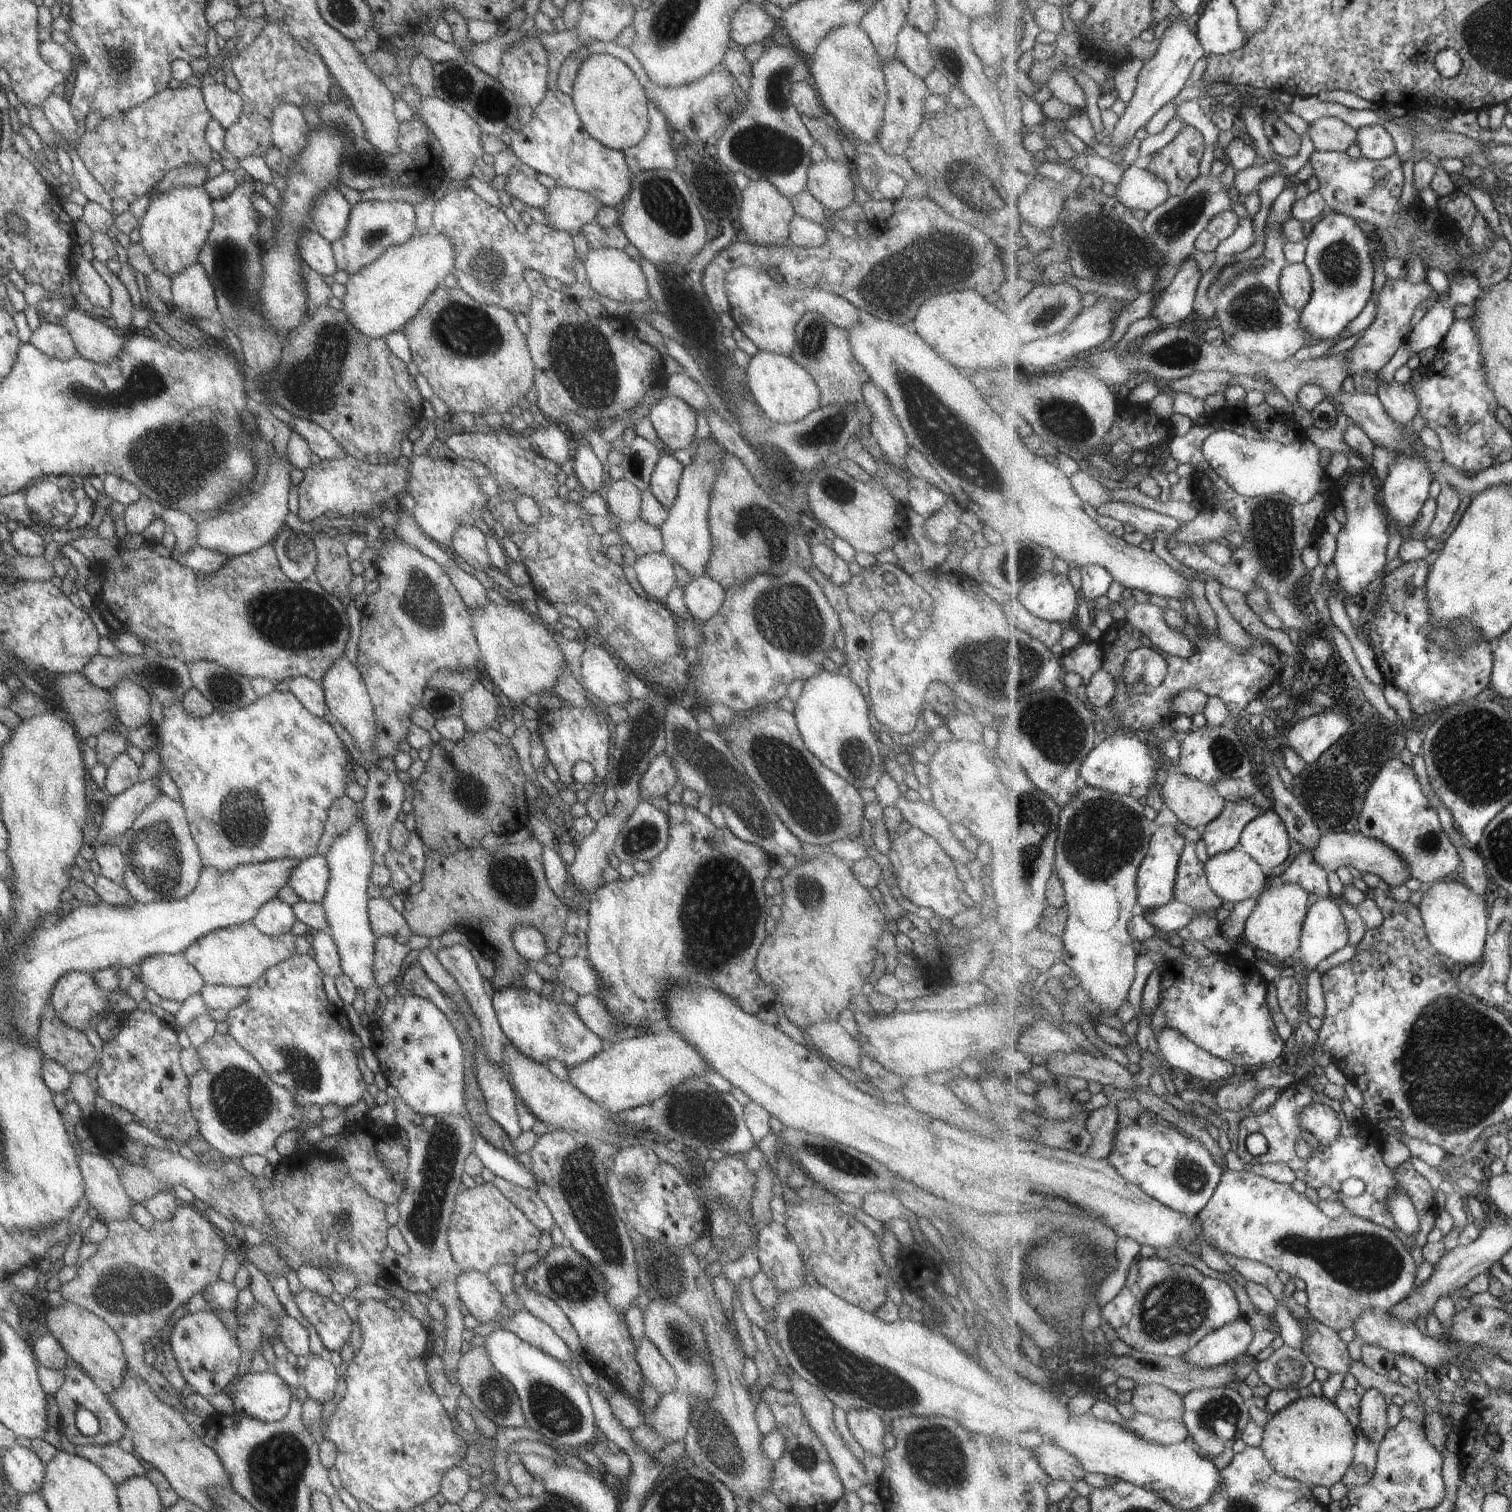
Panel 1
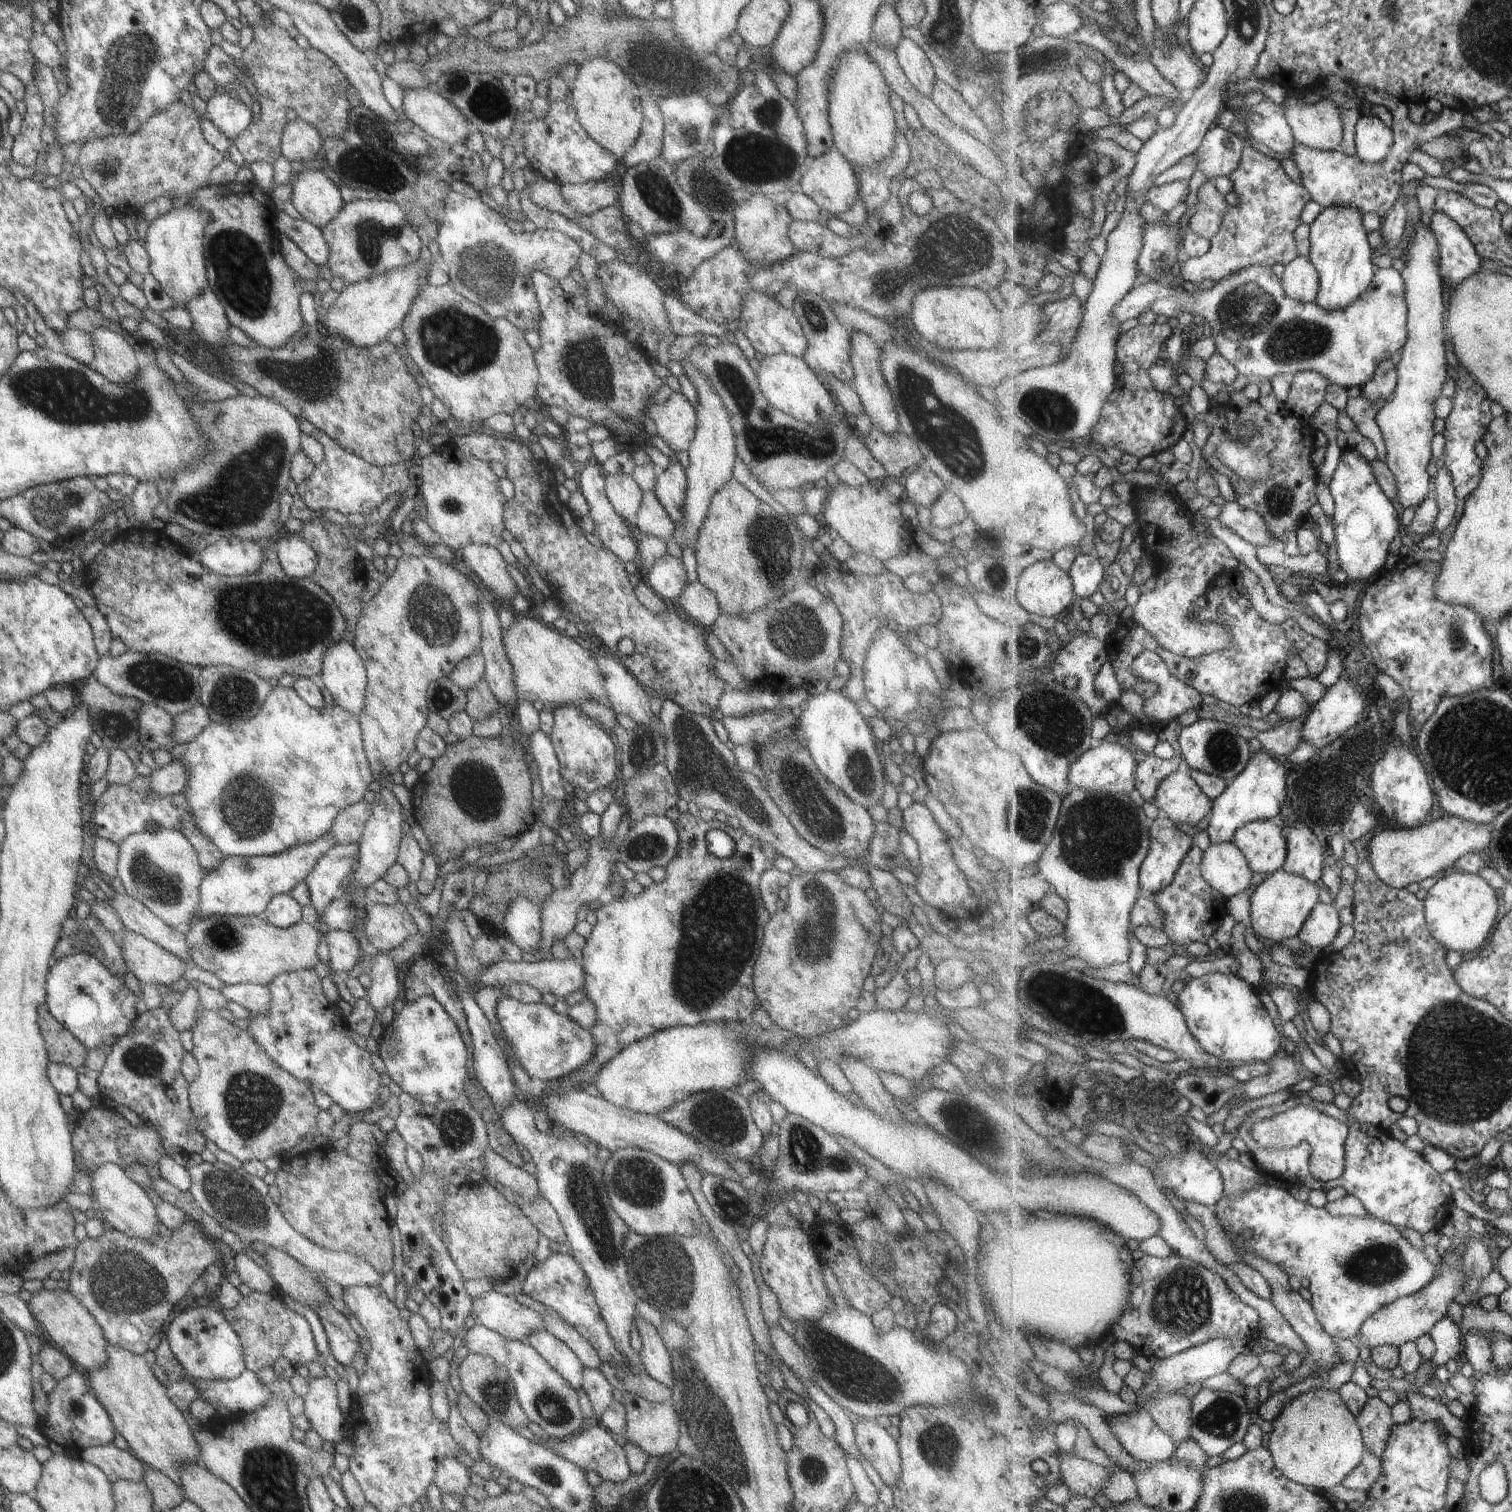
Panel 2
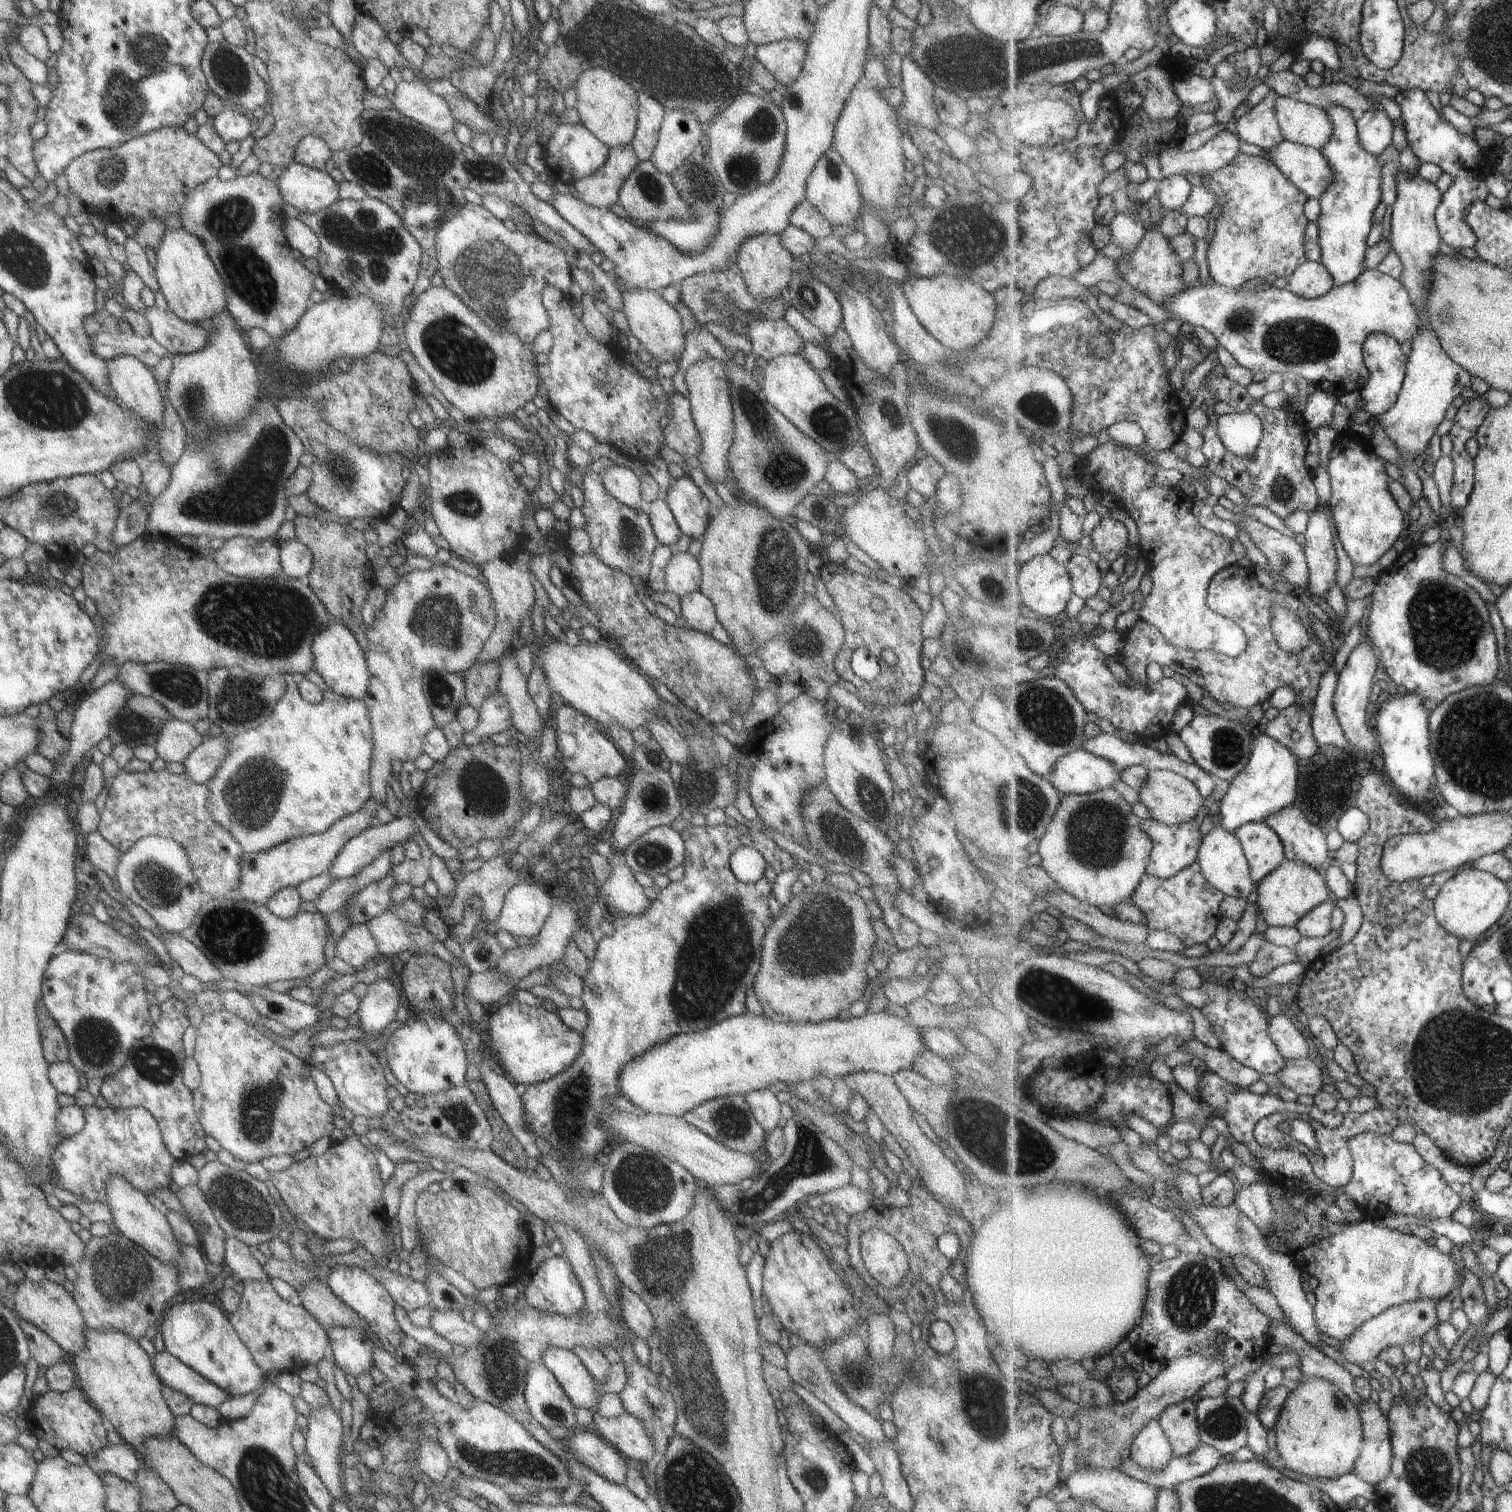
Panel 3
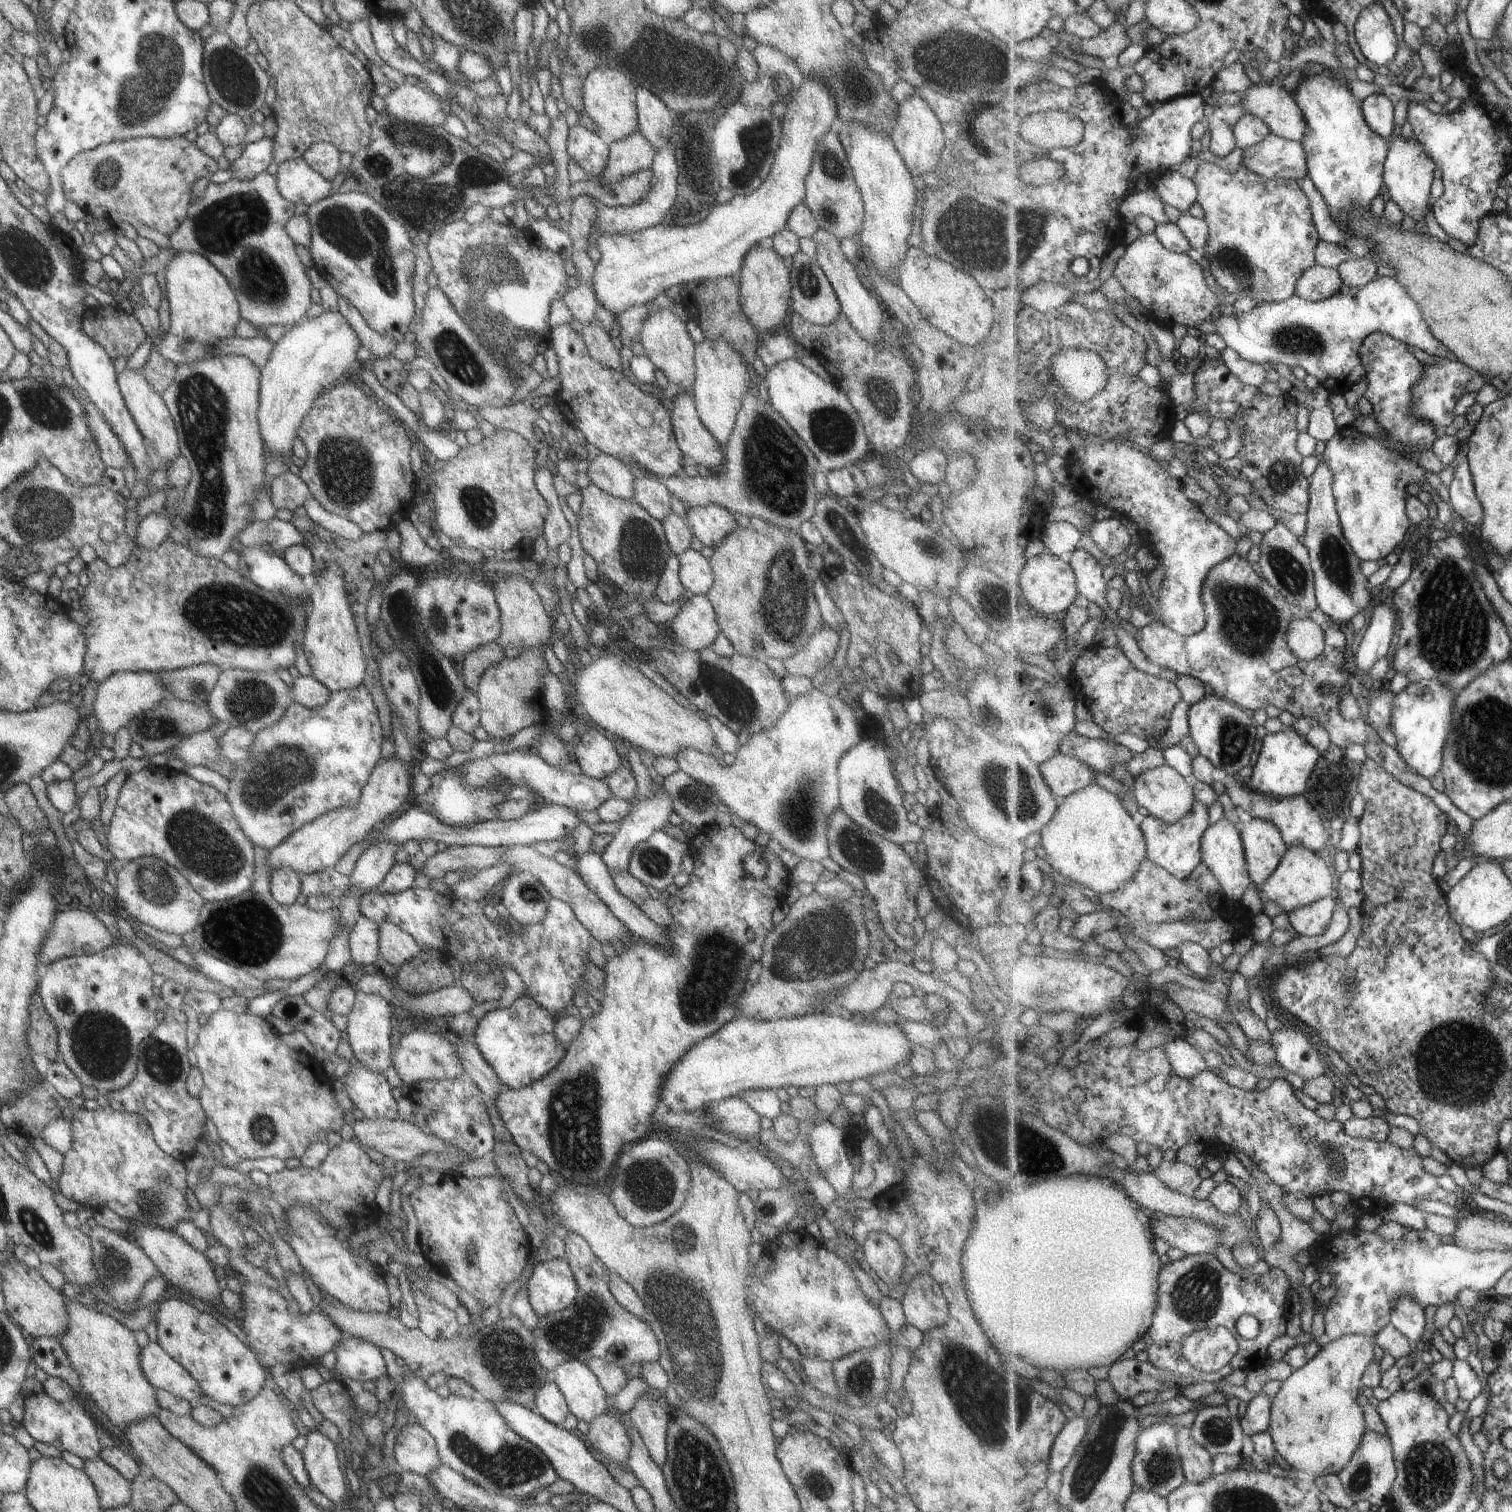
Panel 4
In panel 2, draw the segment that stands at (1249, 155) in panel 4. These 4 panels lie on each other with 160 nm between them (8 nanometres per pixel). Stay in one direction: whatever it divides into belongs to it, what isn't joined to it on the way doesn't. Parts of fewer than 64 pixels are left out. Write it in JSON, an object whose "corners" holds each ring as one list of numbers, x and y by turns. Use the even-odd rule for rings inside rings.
{"corners":[[1345,77,1343,82,1354,89,1357,97,1366,100,1368,105,1383,105,1392,114,1394,145,1391,152,1381,163,1366,163,1357,156,1348,155,1343,150,1324,151,1297,144,1292,159,1300,173,1301,184,1312,194,1312,199,1323,208,1333,205,1355,205,1365,212,1375,212,1379,216,1386,214,1396,205,1403,188,1403,166,1409,157,1419,148,1419,142,1429,142,1437,137,1447,135,1450,130,1470,129,1470,118,1463,111,1443,106,1437,117,1430,123,1413,124,1409,120,1409,106,1401,99,1390,96,1378,88,1360,85,1353,77]]}

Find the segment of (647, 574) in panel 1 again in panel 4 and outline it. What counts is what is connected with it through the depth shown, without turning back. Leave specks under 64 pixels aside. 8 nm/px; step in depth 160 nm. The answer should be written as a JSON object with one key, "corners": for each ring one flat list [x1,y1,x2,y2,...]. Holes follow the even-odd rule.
{"corners":[[692,549,679,552,676,558,679,564,677,580,681,588,693,595,705,595,713,582,709,562,699,552]]}

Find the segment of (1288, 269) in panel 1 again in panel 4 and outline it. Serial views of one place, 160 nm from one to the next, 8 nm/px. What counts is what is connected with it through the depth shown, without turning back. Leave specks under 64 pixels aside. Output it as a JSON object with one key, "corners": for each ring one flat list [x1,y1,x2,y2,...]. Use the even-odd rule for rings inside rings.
{"corners":[[1317,264,1303,272,1297,282,1296,295,1309,301,1323,301,1338,294,1343,286,1337,269]]}

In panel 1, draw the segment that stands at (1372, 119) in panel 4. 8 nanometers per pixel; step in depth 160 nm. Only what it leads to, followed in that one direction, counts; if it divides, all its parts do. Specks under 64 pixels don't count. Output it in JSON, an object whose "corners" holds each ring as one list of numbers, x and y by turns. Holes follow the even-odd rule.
{"corners":[[1383,124,1367,125,1358,129,1356,143,1366,159,1378,161,1395,153,1393,136]]}

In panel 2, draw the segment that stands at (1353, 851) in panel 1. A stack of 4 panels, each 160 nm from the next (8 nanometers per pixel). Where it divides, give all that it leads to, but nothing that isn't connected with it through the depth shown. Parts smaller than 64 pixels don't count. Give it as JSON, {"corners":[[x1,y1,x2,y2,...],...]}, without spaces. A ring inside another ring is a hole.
{"corners":[[1446,815,1430,823,1408,829,1391,829,1373,834,1369,843,1369,860,1372,862,1376,873,1396,889,1405,889,1411,882,1421,882,1430,876,1440,876,1449,872,1457,860,1472,852,1487,852,1492,842,1492,823,1483,824,1455,815]]}

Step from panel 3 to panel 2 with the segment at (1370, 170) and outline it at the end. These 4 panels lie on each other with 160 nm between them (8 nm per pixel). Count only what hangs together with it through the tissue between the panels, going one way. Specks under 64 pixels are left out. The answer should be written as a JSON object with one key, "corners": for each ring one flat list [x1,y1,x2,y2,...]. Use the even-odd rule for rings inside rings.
{"corners":[[1333,205,1323,209,1310,224,1309,259,1320,272,1321,288,1317,302,1328,309,1344,309,1368,290,1378,266,1371,260,1373,249,1363,226,1363,214,1355,205]]}

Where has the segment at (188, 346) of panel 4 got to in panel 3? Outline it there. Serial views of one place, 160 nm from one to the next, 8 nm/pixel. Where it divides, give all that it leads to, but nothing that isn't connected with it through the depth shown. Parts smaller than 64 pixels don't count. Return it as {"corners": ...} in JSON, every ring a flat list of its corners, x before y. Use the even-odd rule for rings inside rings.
{"corners":[[181,227,167,230,162,233,154,248,154,254,153,274,158,290,166,300,168,311,183,322,193,324,205,318,213,319,220,313,226,312,224,284,200,240],[133,332,100,333,91,335,89,338,92,351,103,360,119,355,131,355,149,368,163,356,173,357,165,347,159,345,151,337,140,337]]}

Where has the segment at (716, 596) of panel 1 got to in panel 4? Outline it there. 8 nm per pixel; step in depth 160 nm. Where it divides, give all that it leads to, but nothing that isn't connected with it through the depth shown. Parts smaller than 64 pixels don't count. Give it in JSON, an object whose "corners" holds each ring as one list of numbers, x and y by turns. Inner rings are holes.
{"corners":[[694,595,681,603,676,616,668,624,669,638,688,650,710,646,720,634,716,616,704,595]]}

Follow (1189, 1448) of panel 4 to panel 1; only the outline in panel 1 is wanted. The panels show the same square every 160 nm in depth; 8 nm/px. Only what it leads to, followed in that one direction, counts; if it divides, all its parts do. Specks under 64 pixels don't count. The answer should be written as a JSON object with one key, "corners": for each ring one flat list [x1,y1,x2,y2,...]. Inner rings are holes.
{"corners":[[1138,1385,1133,1389,1132,1403,1137,1411,1162,1421,1182,1421,1184,1397,1163,1385]]}

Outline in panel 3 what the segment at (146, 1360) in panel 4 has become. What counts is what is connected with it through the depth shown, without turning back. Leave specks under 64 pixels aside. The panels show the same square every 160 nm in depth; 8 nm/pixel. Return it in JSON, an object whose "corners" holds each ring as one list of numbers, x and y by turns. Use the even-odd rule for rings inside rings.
{"corners":[[165,1350,156,1352,150,1359,153,1374,161,1384,184,1394,193,1403,216,1407,229,1398,225,1391,205,1380]]}

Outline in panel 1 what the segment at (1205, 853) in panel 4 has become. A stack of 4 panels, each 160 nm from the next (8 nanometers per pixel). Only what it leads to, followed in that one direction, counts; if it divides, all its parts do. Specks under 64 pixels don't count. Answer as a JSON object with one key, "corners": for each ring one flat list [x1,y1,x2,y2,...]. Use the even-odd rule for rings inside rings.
{"corners":[[1239,847,1210,857,1204,867,1210,887,1223,900,1257,899,1266,889,1264,869]]}

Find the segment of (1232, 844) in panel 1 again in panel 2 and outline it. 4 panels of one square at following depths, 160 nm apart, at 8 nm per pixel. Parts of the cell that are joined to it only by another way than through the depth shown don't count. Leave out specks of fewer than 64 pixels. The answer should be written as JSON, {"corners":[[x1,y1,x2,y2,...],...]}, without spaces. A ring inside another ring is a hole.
{"corners":[[1261,748,1239,776,1228,782,1223,794,1213,801,1212,817,1206,832,1211,843,1232,841,1236,832,1255,820,1271,820,1280,816,1287,802,1286,762]]}

